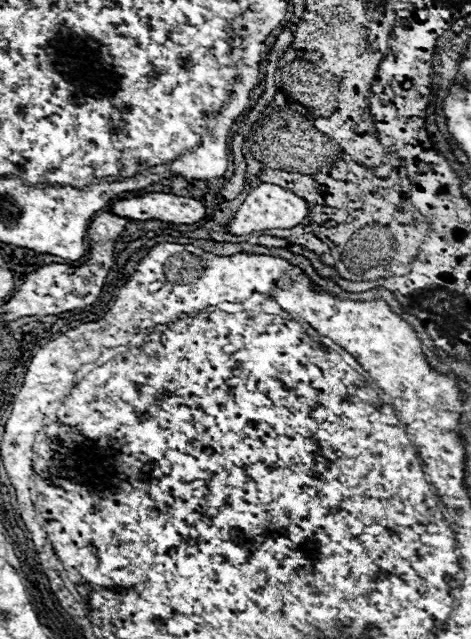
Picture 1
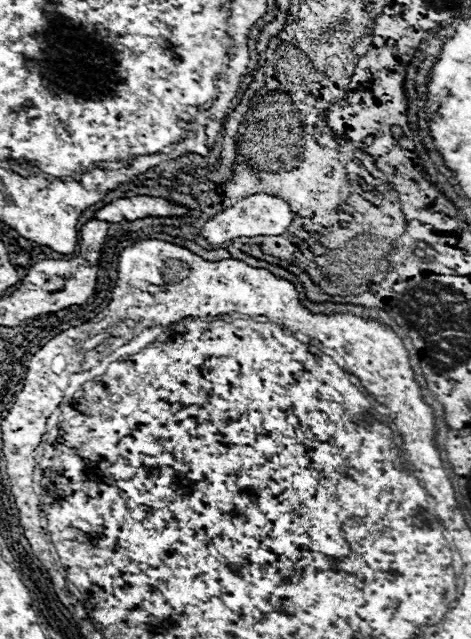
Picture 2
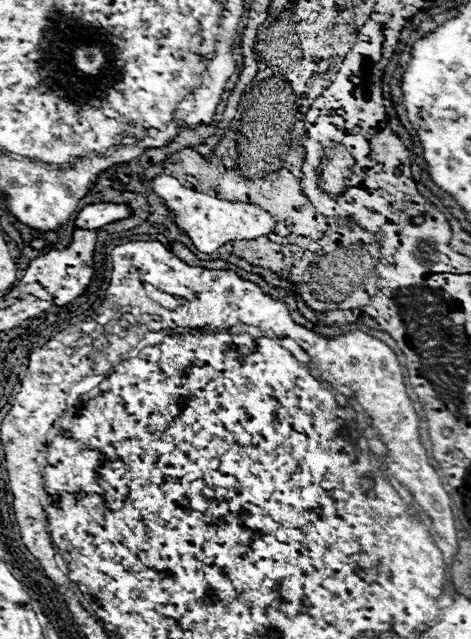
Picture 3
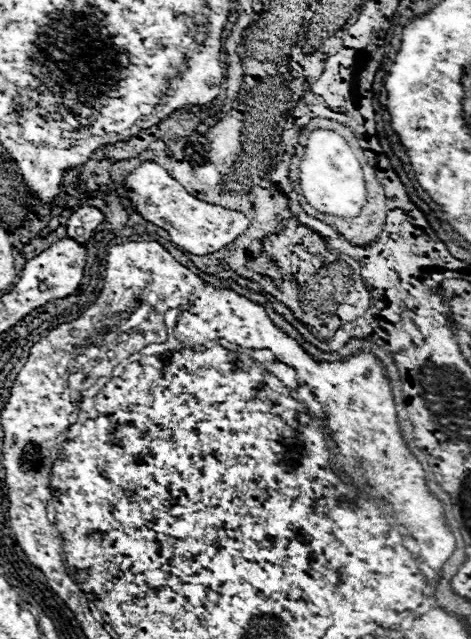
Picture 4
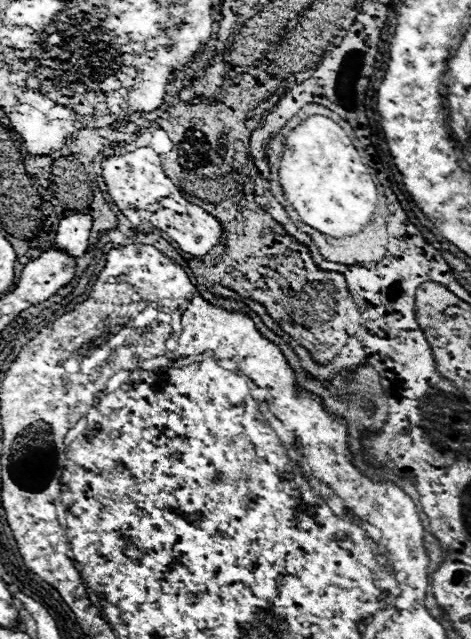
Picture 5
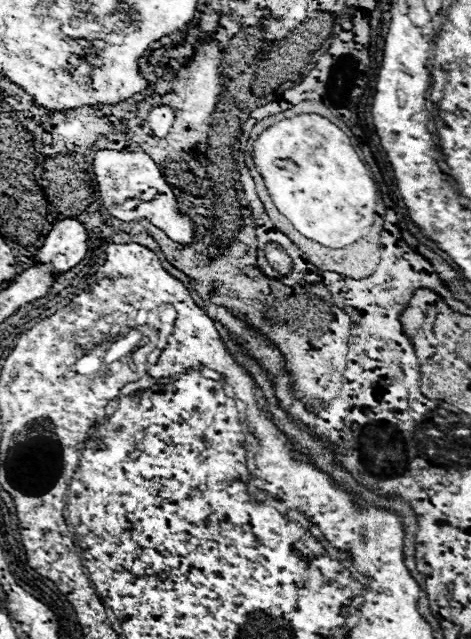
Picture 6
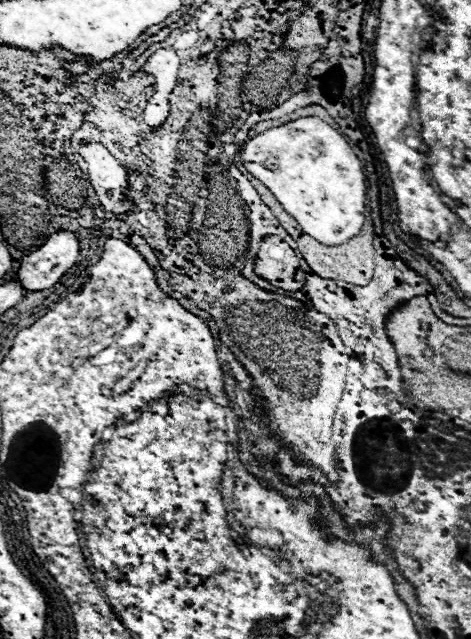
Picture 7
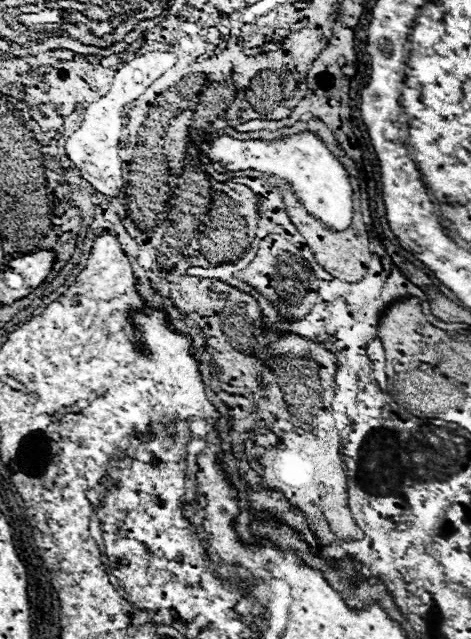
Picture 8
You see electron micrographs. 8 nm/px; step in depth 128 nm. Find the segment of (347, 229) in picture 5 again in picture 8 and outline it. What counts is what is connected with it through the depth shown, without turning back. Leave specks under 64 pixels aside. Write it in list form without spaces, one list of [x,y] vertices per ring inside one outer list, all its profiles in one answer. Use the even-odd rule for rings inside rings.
[[[298,132],[276,140],[248,140],[248,142],[230,136],[220,136],[212,142],[206,154],[218,172],[250,168],[286,180],[292,192],[298,196],[298,202],[306,208],[306,212],[330,230],[342,232],[342,228],[348,228],[352,224],[354,190],[350,186],[350,176],[344,164],[338,160],[338,156],[334,156],[322,142],[322,138],[314,132]]]

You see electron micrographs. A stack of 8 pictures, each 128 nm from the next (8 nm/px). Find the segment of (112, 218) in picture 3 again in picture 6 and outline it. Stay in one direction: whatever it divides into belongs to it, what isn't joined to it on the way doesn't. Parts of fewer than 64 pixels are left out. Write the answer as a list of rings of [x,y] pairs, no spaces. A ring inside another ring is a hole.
[[[74,218],[54,224],[44,246],[36,254],[36,264],[52,264],[56,274],[68,272],[86,256],[86,228]]]

